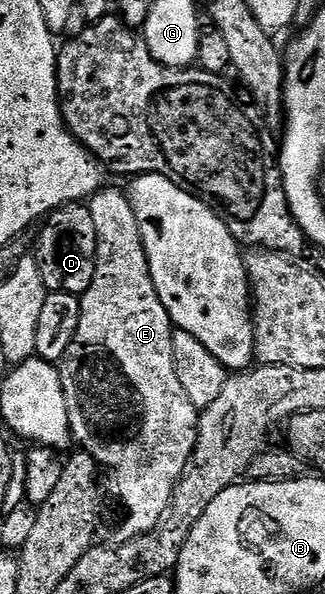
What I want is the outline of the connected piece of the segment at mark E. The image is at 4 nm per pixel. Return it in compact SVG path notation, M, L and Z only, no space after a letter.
M110 185L103 186L97 194L91 195L88 206L92 213L92 222L96 225L96 237L98 238L98 264L96 265L96 277L92 285L80 296L82 308L80 309L80 329L76 329L76 337L72 345L68 345L68 353L64 353L60 364L62 373L62 384L68 401L68 421L72 439L81 450L86 451L98 462L99 468L110 470L114 478L114 495L122 502L126 510L126 520L122 523L123 540L135 539L137 535L146 535L155 530L166 518L170 509L170 502L173 501L178 483L181 482L190 465L190 459L194 455L194 446L198 440L198 416L200 409L188 401L188 393L184 393L184 385L180 385L180 377L176 377L176 361L172 357L172 337L175 333L175 326L170 321L168 309L164 309L164 301L160 301L160 293L156 293L156 285L152 281L150 272L150 259L146 256L144 241L140 233L140 221L130 203L129 194L125 190L117 191Z

